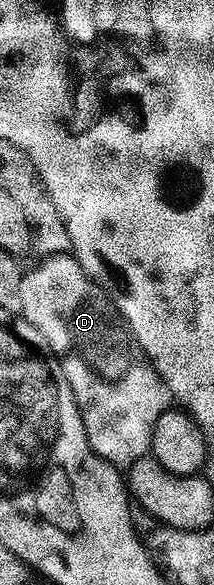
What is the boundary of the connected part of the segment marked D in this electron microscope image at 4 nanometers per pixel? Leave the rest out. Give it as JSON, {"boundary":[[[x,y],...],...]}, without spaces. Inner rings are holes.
{"boundary":[[[72,254],[47,255],[38,263],[41,263],[38,267],[22,274],[19,313],[28,323],[35,325],[39,333],[43,333],[45,346],[63,360],[67,385],[71,385],[91,449],[114,467],[128,469],[134,461],[150,454],[155,421],[159,421],[162,413],[171,407],[167,385],[118,315],[114,300],[89,278]]]}

